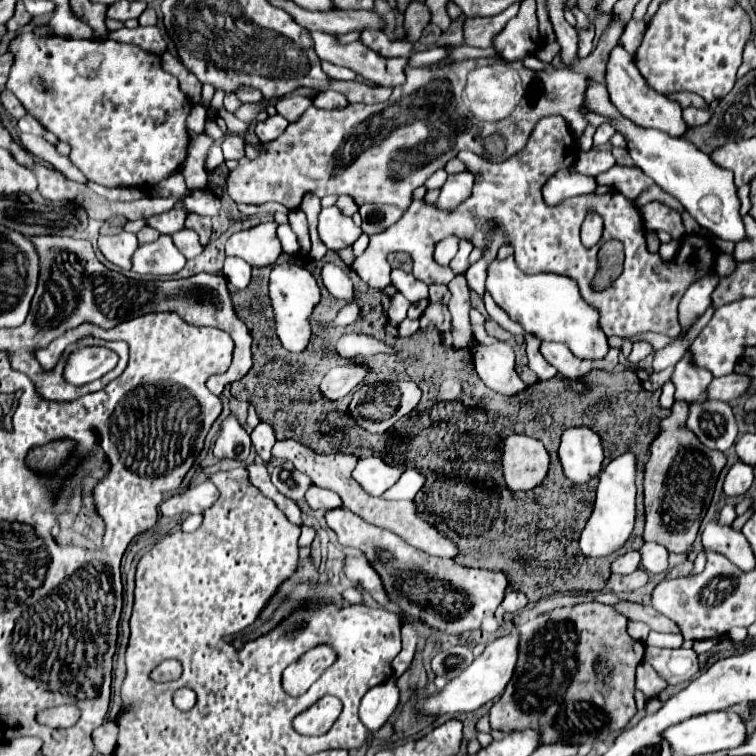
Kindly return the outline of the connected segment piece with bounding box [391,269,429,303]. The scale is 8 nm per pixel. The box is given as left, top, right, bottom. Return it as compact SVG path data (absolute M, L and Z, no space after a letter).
M393 269L391 271L391 283L411 301L411 303L417 303L421 299L429 299L429 293L427 293L427 285L417 281L411 273L405 273L401 269Z

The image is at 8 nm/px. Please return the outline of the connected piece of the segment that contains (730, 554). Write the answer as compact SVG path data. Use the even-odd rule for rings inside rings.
M711 521L705 527L701 541L707 549L725 555L733 565L743 571L751 571L755 567L755 557L749 541L739 529L733 529L731 525L719 525L717 521Z

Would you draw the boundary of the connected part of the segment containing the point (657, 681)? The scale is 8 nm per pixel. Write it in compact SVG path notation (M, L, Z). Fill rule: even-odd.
M641 663L637 665L637 677L635 677L635 685L637 689L641 689L645 693L645 697L657 697L665 687L665 679L661 679L661 675L657 675L657 671L653 671L653 667L649 667L649 663Z

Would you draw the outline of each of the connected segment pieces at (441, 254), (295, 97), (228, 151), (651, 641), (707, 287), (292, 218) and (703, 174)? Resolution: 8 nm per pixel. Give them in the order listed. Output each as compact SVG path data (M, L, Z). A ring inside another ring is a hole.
M447 237L443 239L437 249L435 249L435 261L441 263L441 265L447 265L451 261L451 257L455 257L455 251L459 249L459 243L457 243L457 237Z
M291 93L291 95L285 95L277 101L277 109L279 109L279 115L283 115L289 123L297 121L301 117L301 113L311 105L311 101L305 97L305 95L299 95L299 93Z
M227 135L221 149L223 149L223 157L225 159L241 159L243 157L243 137L241 135Z
M651 631L649 637L647 637L647 645L653 645L653 647L681 647L683 645L683 635L681 633Z
M711 273L703 279L699 279L695 285L685 291L679 303L679 323L683 327L689 327L699 315L705 313L705 309L711 305L711 291L715 289L719 281L717 273Z
M301 209L289 211L289 225L297 233L299 243L301 243L301 249L309 249L311 247L311 241L309 241L309 231L307 231L307 219L305 219L305 213Z
M589 83L585 101L591 111L613 119L611 125L627 139L627 151L631 153L635 167L641 169L645 175L649 175L667 193L671 193L701 227L709 229L715 237L727 239L733 243L747 239L743 219L739 215L741 201L737 197L737 187L733 185L731 171L717 167L709 155L693 147L693 143L689 143L687 139L675 139L655 129L641 129L633 125L629 119L621 117L617 109L613 107L613 103L609 101L609 93L605 85Z

